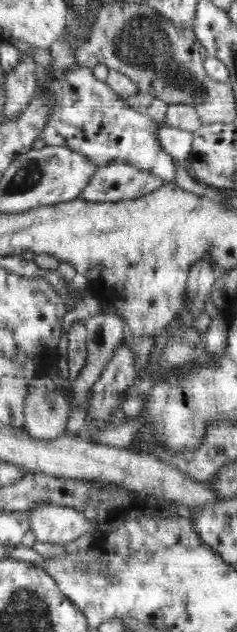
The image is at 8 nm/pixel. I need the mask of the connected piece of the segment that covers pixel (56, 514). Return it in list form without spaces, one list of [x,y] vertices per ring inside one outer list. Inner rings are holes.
[[[44,504],[29,511],[29,525],[38,542],[64,545],[90,533],[93,522],[81,510]]]

